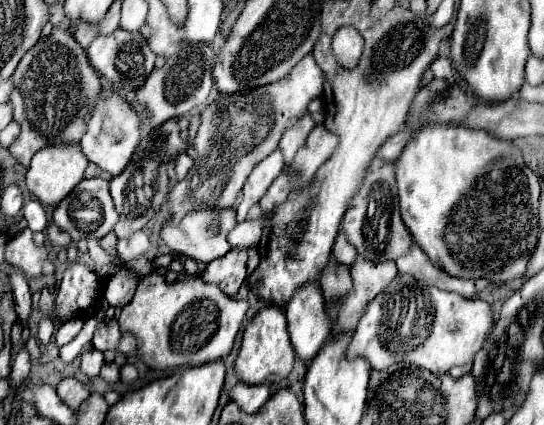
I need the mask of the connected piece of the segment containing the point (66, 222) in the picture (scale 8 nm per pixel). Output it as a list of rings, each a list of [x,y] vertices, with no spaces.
[[[68,198],[56,206],[56,210],[54,210],[54,214],[52,214],[52,222],[54,222],[60,230],[66,230],[66,232],[70,234],[72,242],[78,242],[80,238],[84,238],[82,230],[78,230],[76,222],[74,222],[72,216],[70,216],[70,202],[68,202]]]

